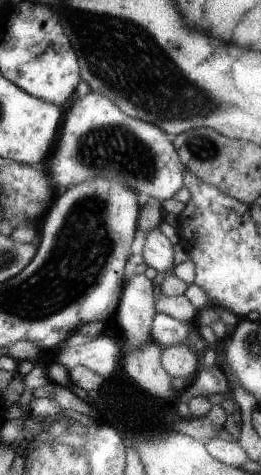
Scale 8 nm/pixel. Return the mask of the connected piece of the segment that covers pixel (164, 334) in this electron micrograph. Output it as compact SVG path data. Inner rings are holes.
M157 312L153 318L153 324L151 324L151 338L161 346L172 346L173 344L190 346L189 334L191 334L192 327L192 324Z

